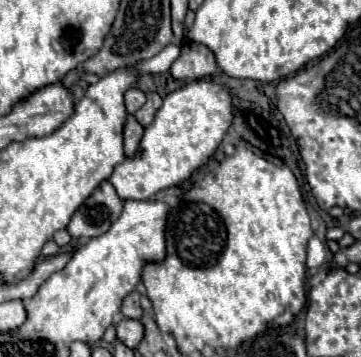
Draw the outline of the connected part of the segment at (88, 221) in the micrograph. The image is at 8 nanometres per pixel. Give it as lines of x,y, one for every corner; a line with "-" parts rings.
104,180
94,194
74,212
72,216
72,226
66,230
74,238
94,238
104,234
112,222
120,216
122,212
122,200
118,198
114,186

